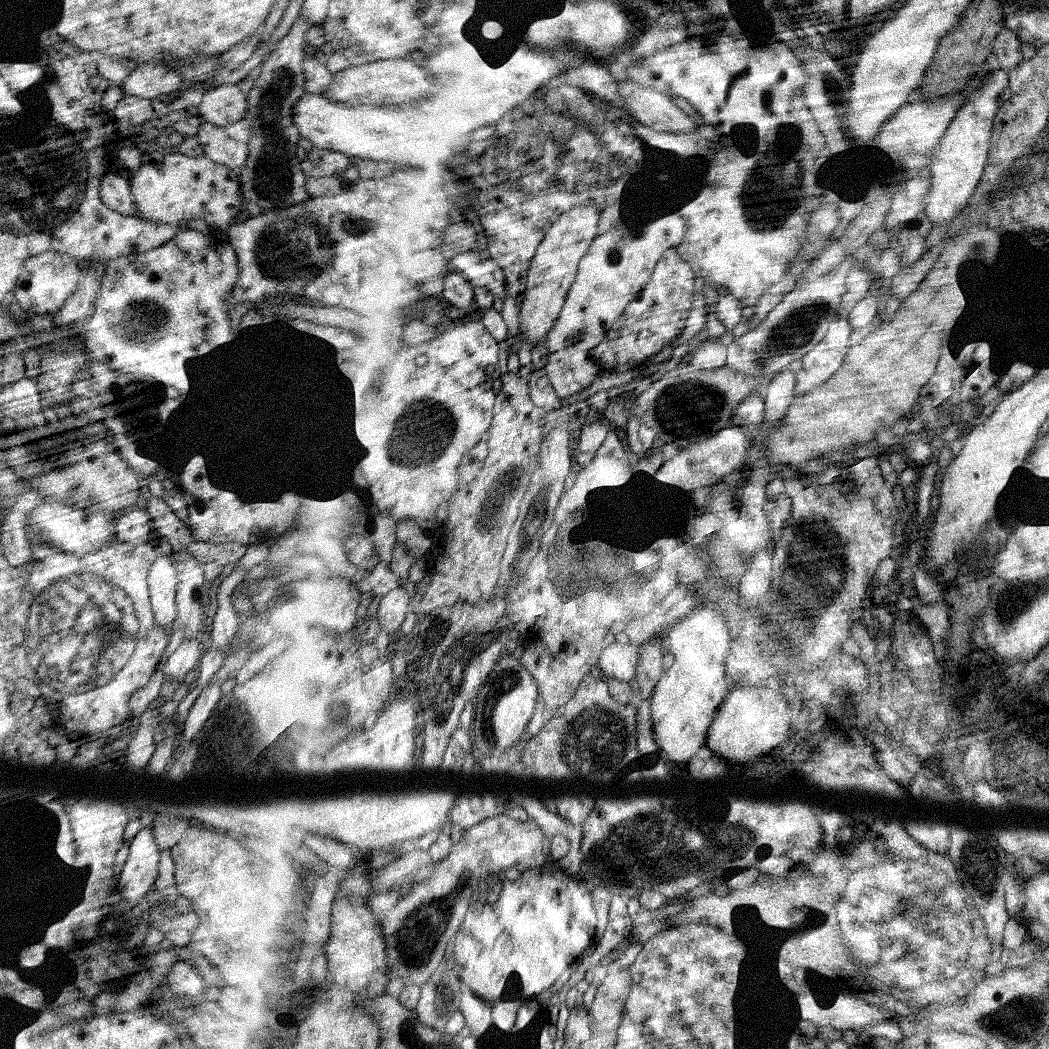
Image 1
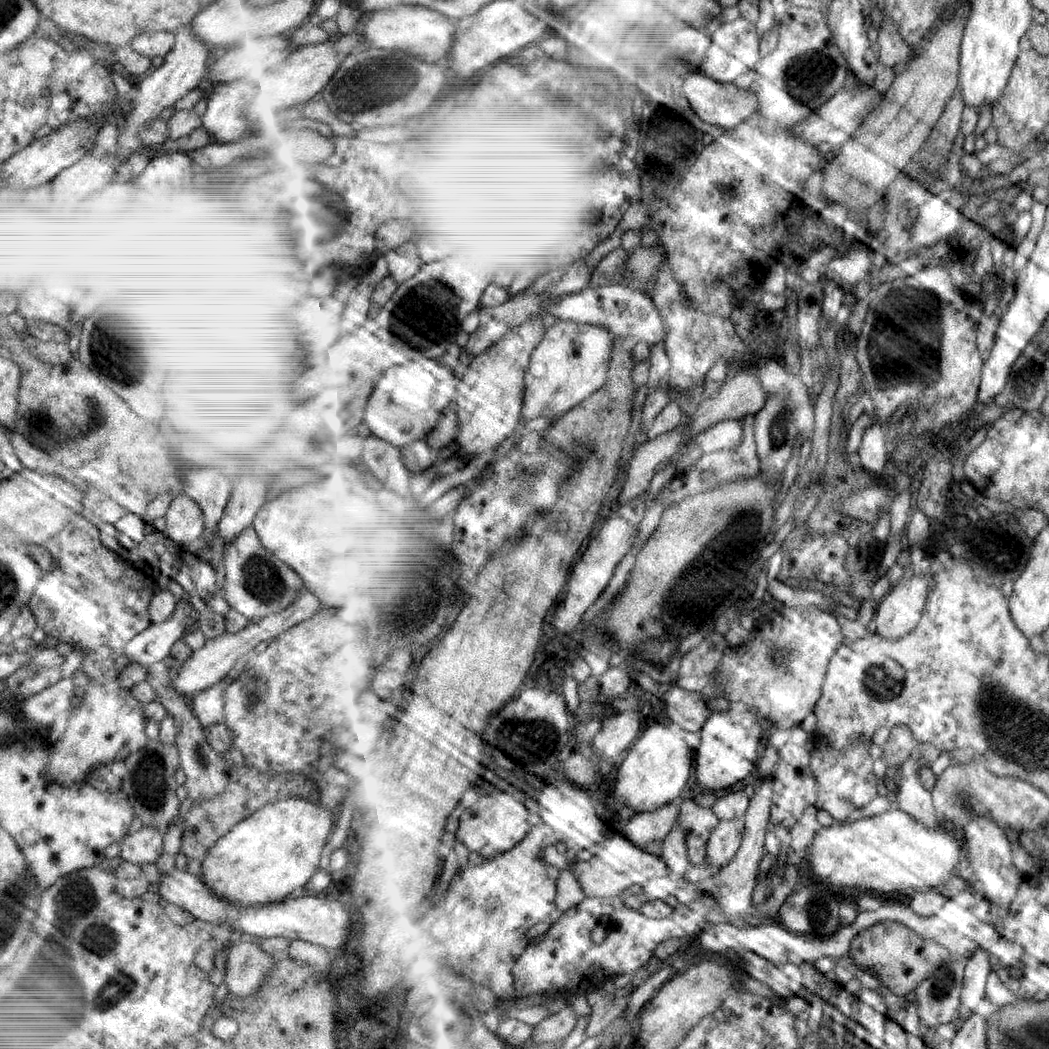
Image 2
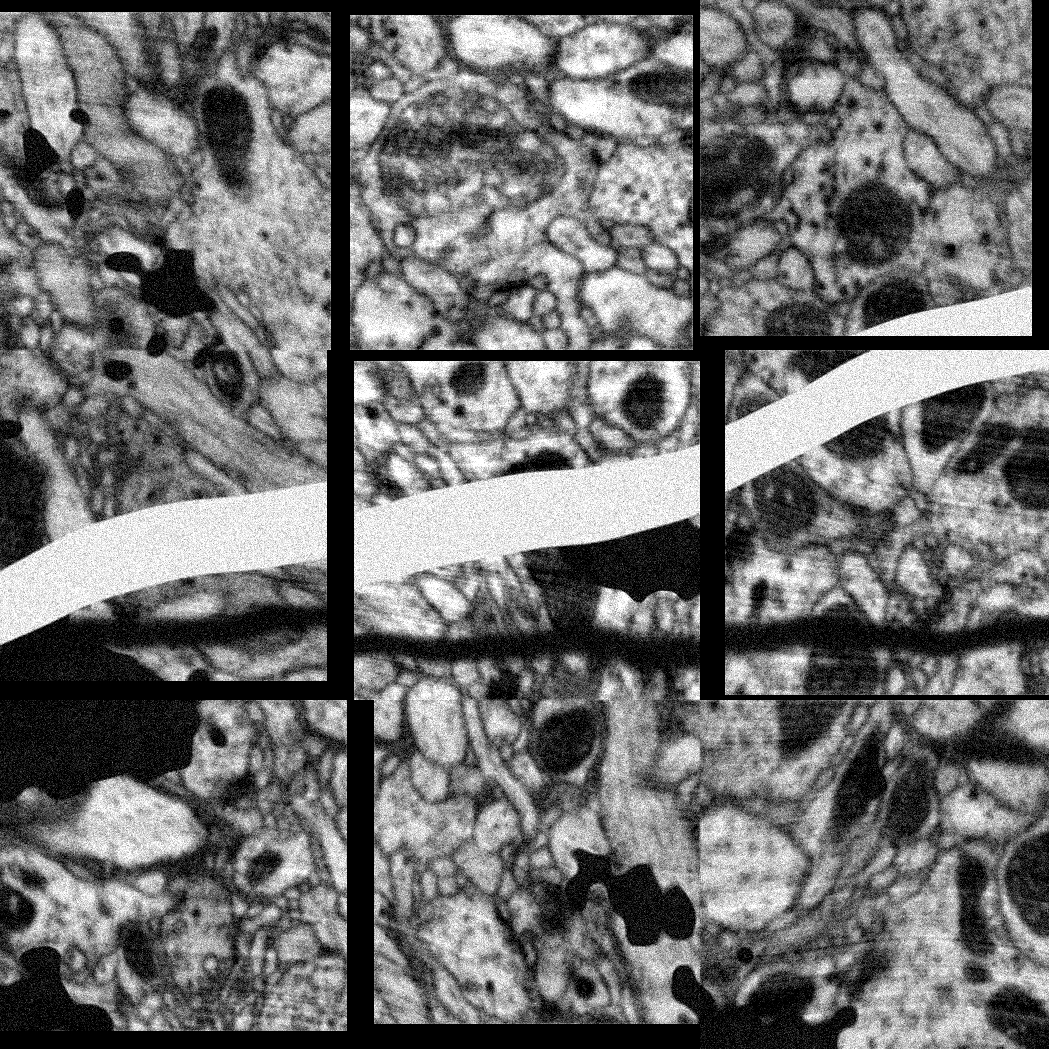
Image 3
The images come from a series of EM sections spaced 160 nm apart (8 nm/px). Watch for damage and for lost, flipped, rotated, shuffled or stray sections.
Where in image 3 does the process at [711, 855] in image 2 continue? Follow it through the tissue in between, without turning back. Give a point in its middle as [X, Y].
[342, 760]

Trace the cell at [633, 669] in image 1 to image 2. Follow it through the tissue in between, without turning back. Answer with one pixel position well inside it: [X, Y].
[689, 710]

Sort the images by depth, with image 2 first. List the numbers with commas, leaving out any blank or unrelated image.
2, 3, 1

